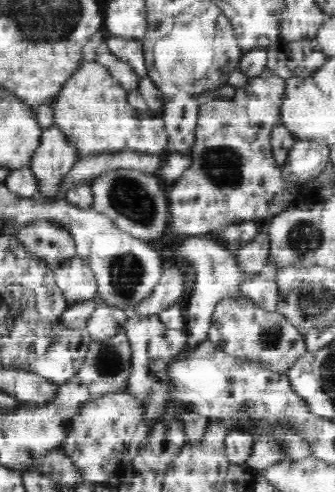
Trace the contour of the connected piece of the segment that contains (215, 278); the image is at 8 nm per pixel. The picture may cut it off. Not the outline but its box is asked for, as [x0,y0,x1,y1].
[177,236,243,343]

